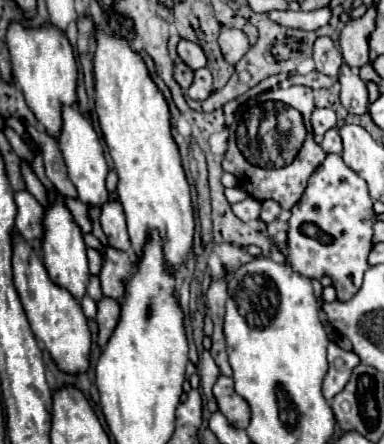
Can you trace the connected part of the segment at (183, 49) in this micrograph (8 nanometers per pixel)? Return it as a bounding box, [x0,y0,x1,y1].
[178,40,206,70]

